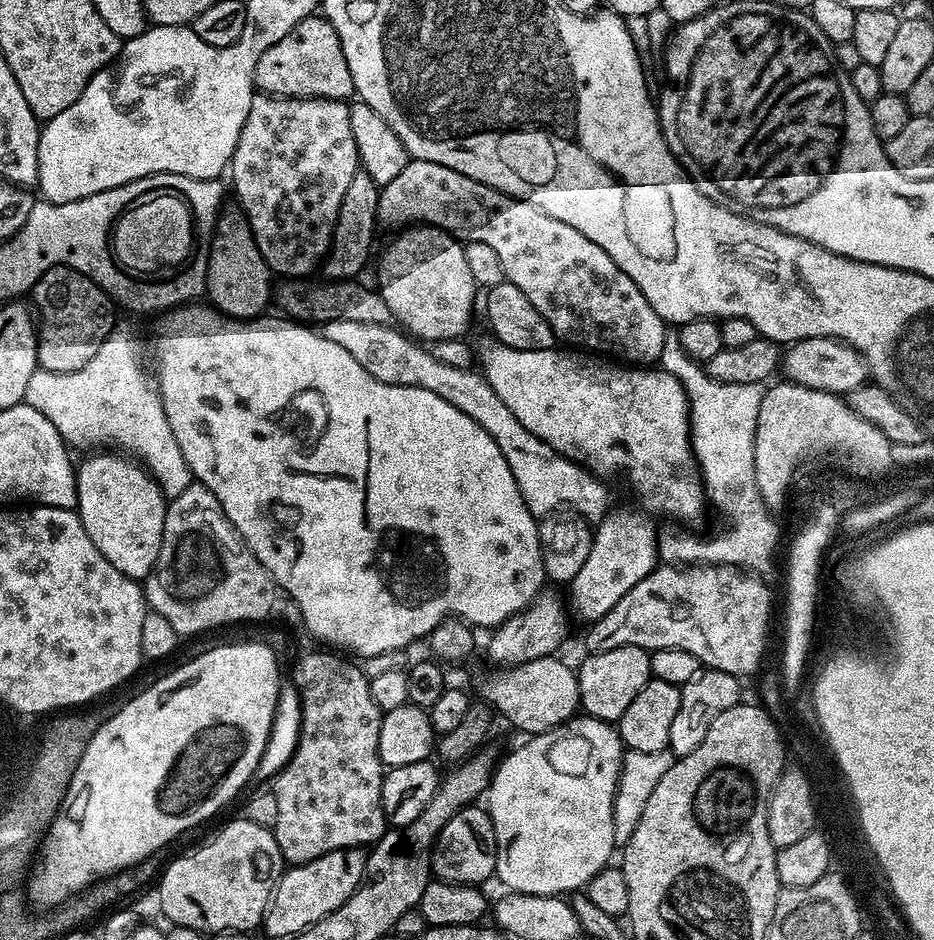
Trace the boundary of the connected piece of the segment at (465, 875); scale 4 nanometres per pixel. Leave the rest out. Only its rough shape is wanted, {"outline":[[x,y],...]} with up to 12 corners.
{"outline":[[469,806],[442,826],[435,879],[477,886],[496,875],[487,811]]}

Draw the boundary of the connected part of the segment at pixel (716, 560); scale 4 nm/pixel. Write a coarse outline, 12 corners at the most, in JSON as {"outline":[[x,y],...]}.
{"outline":[[665,339],[725,528],[664,532],[669,565],[764,574],[780,528],[756,485],[763,383],[724,384]]}

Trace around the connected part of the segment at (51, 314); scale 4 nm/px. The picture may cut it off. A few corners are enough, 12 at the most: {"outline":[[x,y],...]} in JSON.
{"outline":[[73,268],[31,288],[38,365],[82,370],[118,324]]}

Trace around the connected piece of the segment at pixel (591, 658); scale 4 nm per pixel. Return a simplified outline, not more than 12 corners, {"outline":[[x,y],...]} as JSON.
{"outline":[[636,645],[585,655],[575,669],[580,708],[618,722],[653,679]]}

